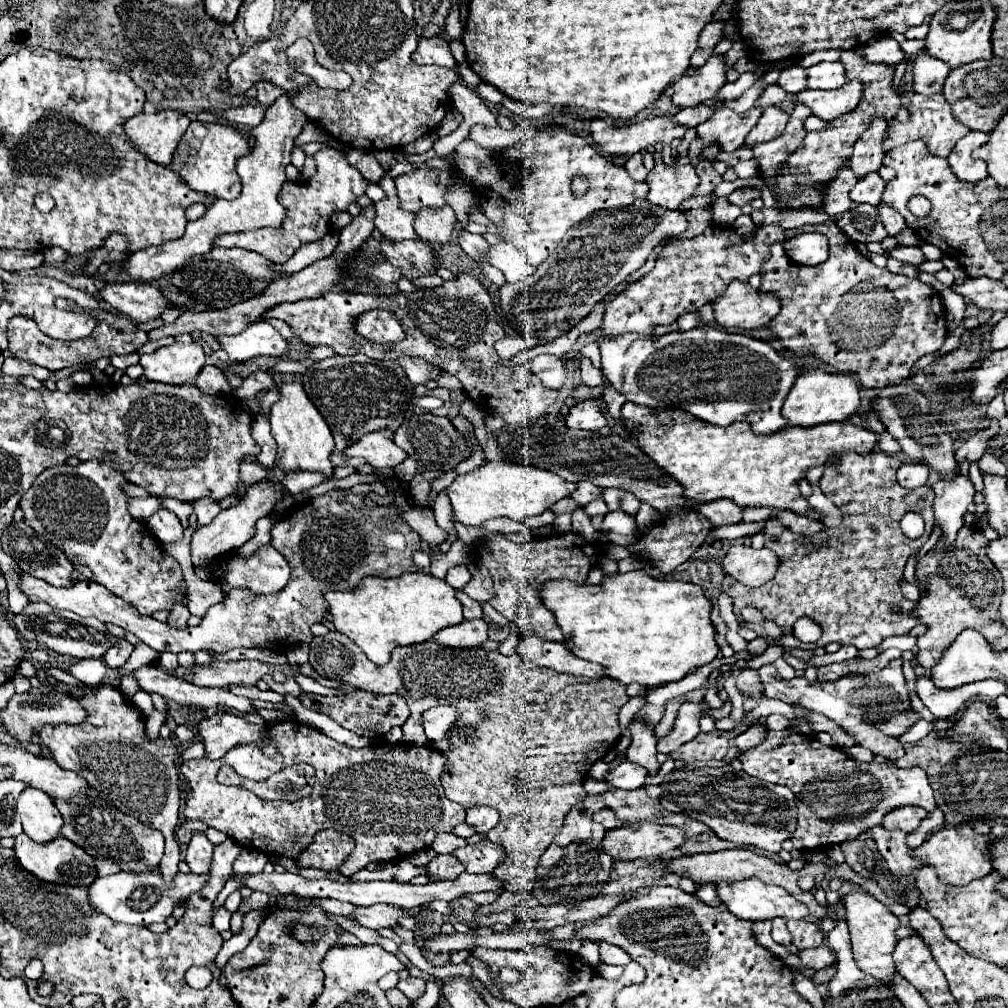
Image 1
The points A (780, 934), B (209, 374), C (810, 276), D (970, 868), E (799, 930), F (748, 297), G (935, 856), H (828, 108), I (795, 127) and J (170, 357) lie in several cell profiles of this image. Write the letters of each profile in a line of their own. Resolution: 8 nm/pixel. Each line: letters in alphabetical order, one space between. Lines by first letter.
A
B
C
D G
E
F
H
I
J

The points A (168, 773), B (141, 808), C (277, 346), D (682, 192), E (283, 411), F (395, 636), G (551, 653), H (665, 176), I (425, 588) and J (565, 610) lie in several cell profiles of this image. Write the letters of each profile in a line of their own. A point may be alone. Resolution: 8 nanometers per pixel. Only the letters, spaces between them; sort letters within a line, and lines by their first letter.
A B
C
D H
E
F I
G
J

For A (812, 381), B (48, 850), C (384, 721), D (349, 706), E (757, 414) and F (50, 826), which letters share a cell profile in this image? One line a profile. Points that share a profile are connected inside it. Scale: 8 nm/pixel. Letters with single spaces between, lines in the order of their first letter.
A
B
C D
E
F

